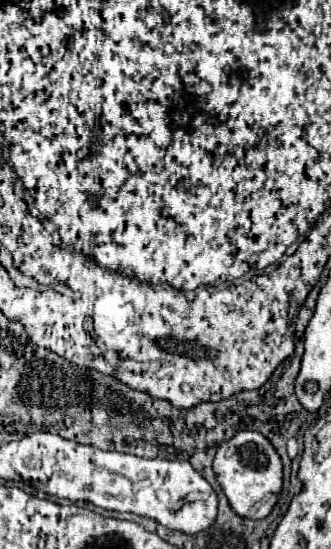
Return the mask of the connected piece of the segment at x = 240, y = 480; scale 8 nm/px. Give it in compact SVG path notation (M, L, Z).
M240 431L218 447L214 457L216 479L234 513L246 519L264 519L278 501L282 489L282 461L272 443L258 431Z

